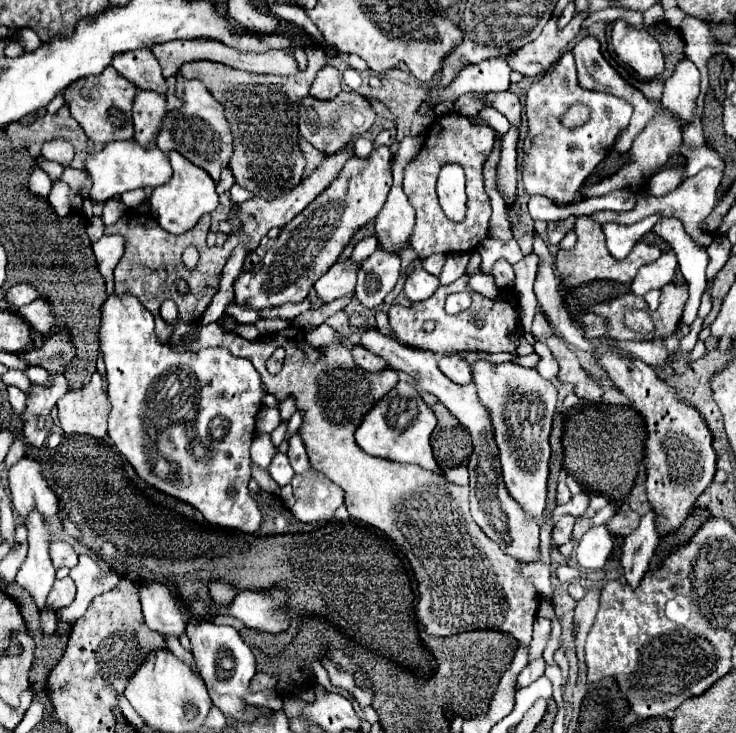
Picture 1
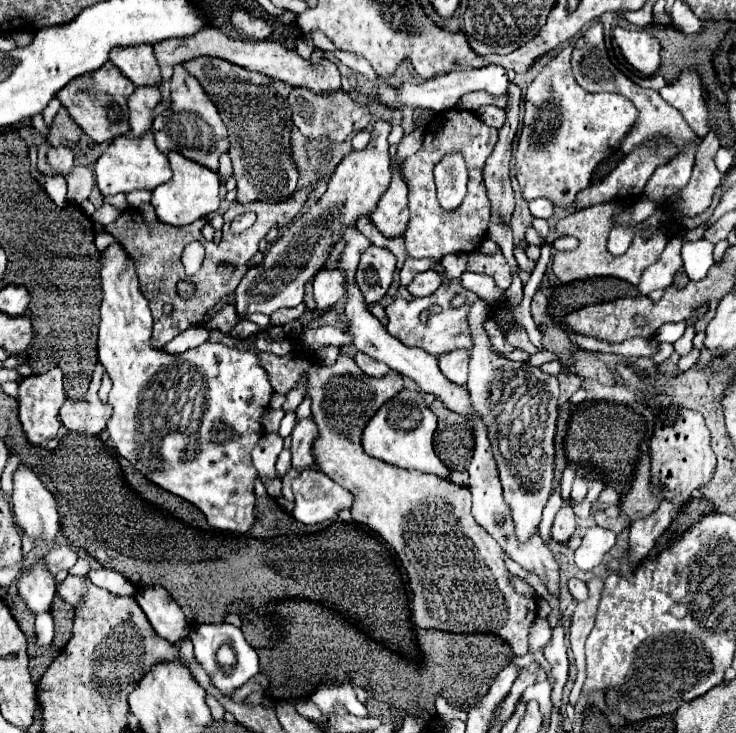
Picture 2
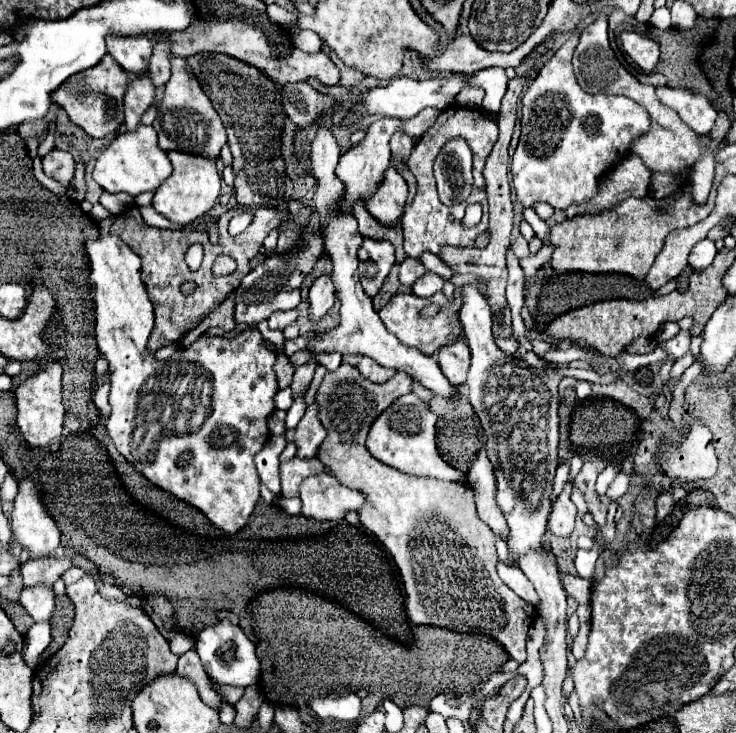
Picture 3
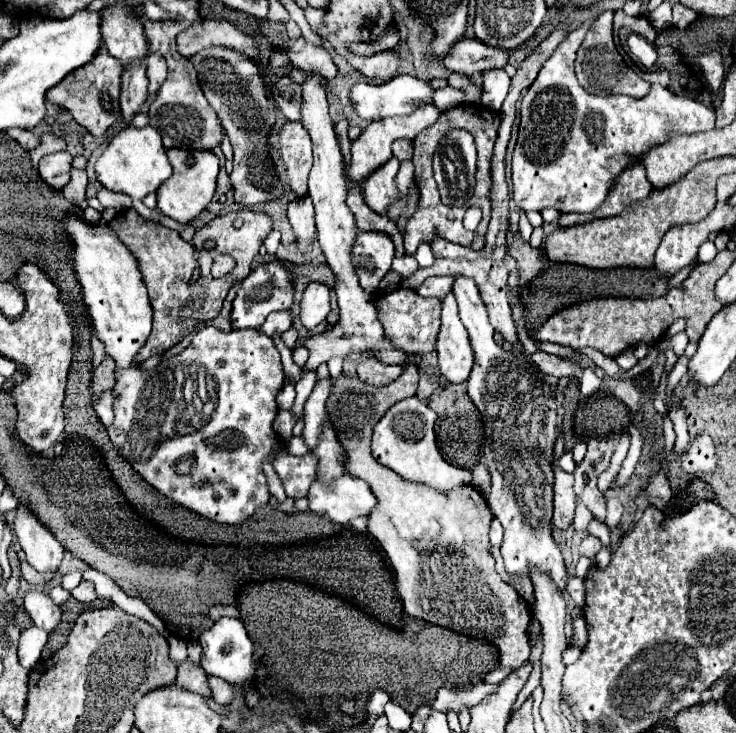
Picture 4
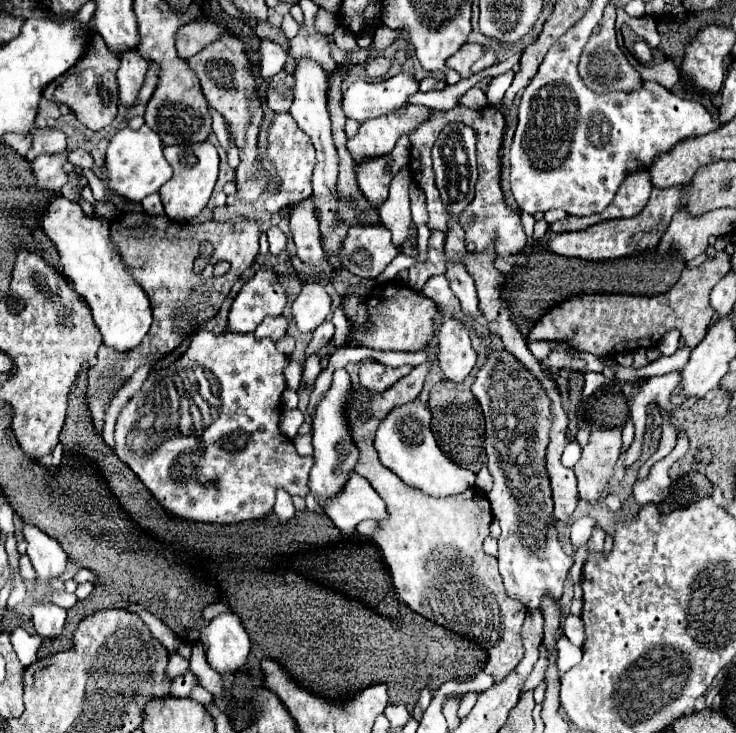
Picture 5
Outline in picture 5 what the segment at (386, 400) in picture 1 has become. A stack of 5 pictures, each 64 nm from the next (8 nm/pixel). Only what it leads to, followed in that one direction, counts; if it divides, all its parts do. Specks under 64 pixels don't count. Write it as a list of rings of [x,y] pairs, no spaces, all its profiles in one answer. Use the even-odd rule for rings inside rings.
[[[418,400],[396,406],[392,412],[388,412],[376,430],[374,448],[386,468],[400,476],[408,486],[420,488],[430,496],[452,496],[474,486],[474,472],[454,464],[440,450],[432,434],[432,412],[424,404],[418,404]]]

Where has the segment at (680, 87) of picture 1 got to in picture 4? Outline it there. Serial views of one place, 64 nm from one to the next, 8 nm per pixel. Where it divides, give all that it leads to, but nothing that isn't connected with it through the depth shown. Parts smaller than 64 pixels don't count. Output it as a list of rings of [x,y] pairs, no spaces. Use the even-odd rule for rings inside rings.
[[[594,20],[584,22],[578,30],[570,32],[566,40],[556,48],[550,60],[542,66],[534,84],[526,90],[520,108],[520,136],[512,156],[512,194],[514,202],[524,210],[542,210],[542,208],[556,208],[558,212],[592,212],[596,210],[608,190],[614,186],[616,176],[628,168],[632,162],[638,162],[642,154],[664,142],[668,138],[668,130],[680,132],[706,132],[714,130],[716,114],[712,108],[696,102],[688,96],[676,96],[668,88],[660,84],[652,84],[652,90],[646,98],[636,100],[630,96],[592,96],[588,94],[576,80],[574,74],[574,58],[576,50],[584,40],[584,32],[592,26]]]

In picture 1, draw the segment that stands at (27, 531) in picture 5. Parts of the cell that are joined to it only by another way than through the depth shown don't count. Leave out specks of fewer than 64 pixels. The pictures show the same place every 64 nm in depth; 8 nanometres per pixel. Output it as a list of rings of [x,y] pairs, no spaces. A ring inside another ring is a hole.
[[[24,456],[12,468],[8,468],[8,488],[12,494],[14,510],[24,518],[32,508],[40,510],[46,520],[56,518],[58,498],[48,488],[42,466],[36,458]]]

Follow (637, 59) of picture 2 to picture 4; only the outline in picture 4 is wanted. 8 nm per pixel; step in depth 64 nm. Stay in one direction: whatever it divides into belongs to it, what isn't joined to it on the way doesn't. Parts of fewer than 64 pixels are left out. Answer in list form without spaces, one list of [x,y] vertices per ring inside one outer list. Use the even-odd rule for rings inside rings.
[[[630,34],[630,36],[628,36],[628,40],[626,40],[626,44],[628,44],[630,52],[638,58],[638,62],[640,62],[642,66],[646,66],[646,68],[652,68],[652,66],[654,66],[654,62],[656,62],[658,54],[656,54],[654,44],[650,44],[644,36]]]

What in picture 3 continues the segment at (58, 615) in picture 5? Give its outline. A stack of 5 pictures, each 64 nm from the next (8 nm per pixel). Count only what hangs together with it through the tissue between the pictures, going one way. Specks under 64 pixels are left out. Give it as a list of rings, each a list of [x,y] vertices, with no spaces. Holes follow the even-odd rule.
[[[44,582],[26,586],[20,590],[20,602],[34,620],[50,620],[54,612],[54,590]]]

